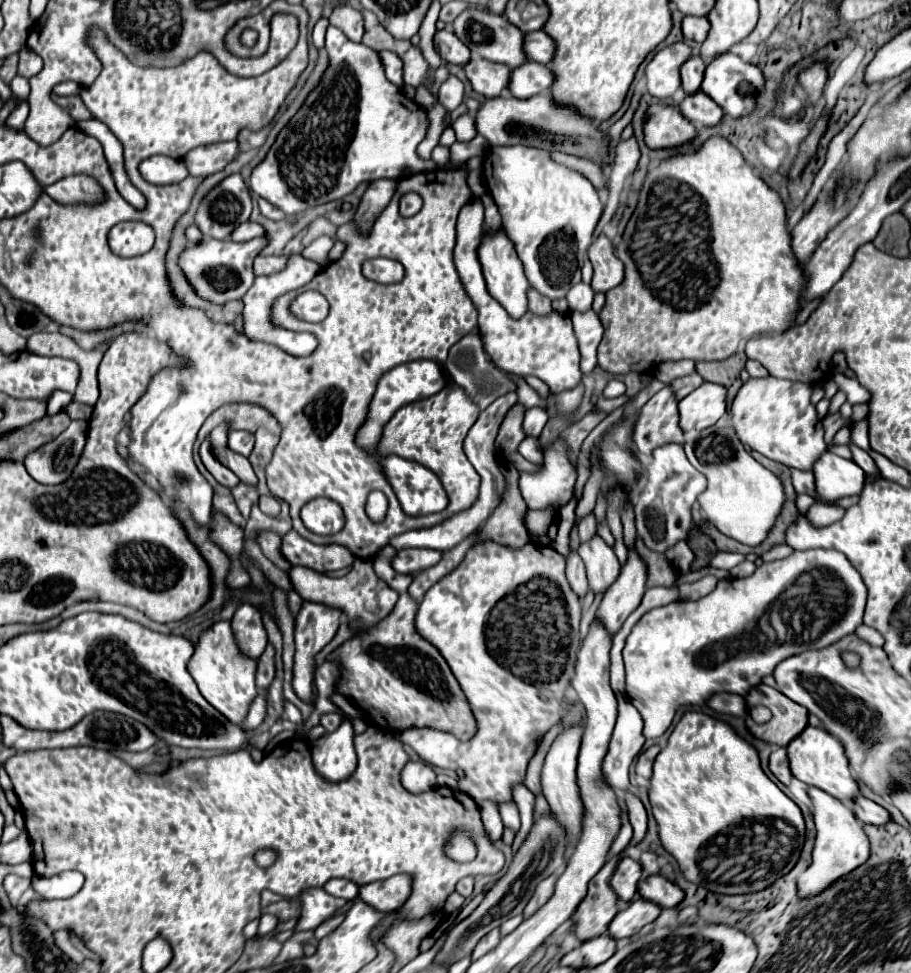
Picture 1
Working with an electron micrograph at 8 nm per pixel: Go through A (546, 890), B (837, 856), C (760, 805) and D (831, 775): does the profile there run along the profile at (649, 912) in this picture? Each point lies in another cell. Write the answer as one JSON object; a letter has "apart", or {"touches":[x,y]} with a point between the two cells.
{"A":"apart","B":"apart","C":"apart","D":"apart"}

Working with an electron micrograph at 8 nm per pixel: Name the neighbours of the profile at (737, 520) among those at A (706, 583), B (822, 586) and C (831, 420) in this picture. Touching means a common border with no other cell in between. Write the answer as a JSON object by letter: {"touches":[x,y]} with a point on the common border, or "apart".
{"A":"apart","B":"apart","C":"apart"}

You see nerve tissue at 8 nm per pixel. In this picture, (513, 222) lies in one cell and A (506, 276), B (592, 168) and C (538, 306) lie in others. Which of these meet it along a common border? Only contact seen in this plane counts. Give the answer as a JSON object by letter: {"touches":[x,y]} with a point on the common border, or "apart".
{"A":{"touches":[517,254]},"B":{"touches":[575,170]},"C":{"touches":[540,293]}}

